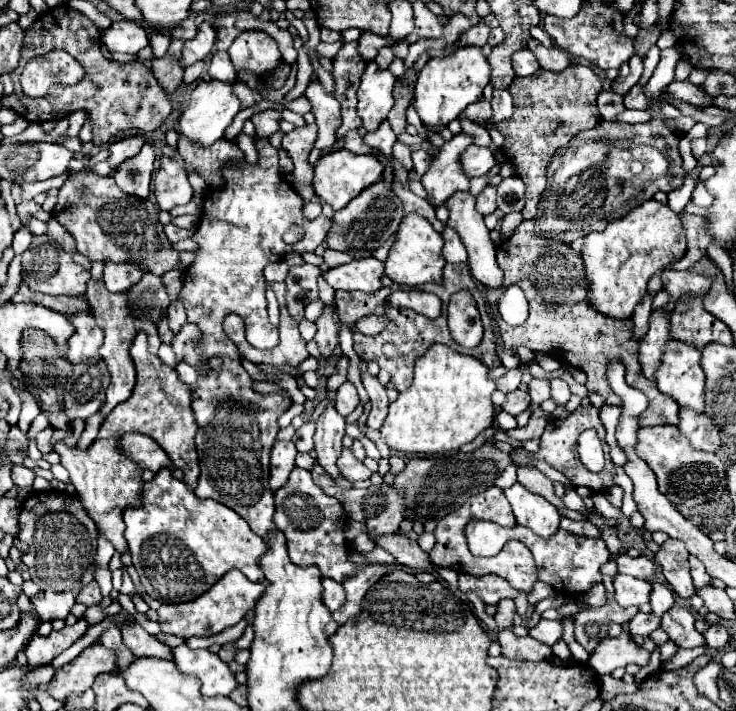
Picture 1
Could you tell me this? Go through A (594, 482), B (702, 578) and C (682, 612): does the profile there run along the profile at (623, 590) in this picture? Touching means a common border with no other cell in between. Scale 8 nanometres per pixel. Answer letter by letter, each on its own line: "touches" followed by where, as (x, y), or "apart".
A: apart
B: apart
C: apart

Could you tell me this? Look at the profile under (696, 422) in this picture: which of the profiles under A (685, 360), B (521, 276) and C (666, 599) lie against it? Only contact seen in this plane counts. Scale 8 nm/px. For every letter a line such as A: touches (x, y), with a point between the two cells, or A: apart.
A: touches (693, 410)
B: touches (679, 417)
C: apart

